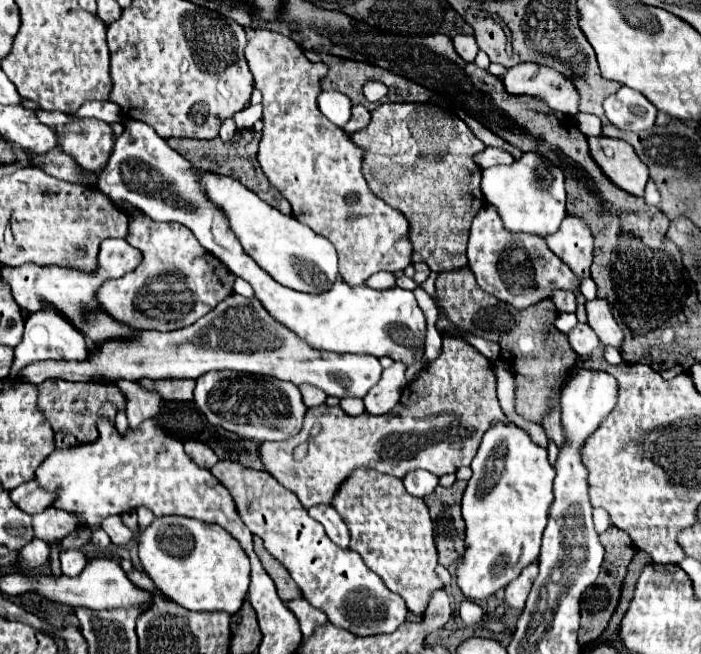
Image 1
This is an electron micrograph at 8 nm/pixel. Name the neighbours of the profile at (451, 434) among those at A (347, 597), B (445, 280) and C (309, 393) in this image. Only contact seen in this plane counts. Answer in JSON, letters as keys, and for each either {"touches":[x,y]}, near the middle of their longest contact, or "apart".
{"A":{"touches":[288,490]},"B":{"touches":[450,335]},"C":{"touches":[316,406]}}

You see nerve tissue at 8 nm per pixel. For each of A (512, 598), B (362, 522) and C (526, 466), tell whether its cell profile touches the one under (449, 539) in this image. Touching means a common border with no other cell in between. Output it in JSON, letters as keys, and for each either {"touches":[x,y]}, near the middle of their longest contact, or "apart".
{"A":"apart","B":{"touches":[432,528]},"C":{"touches":[464,525]}}

